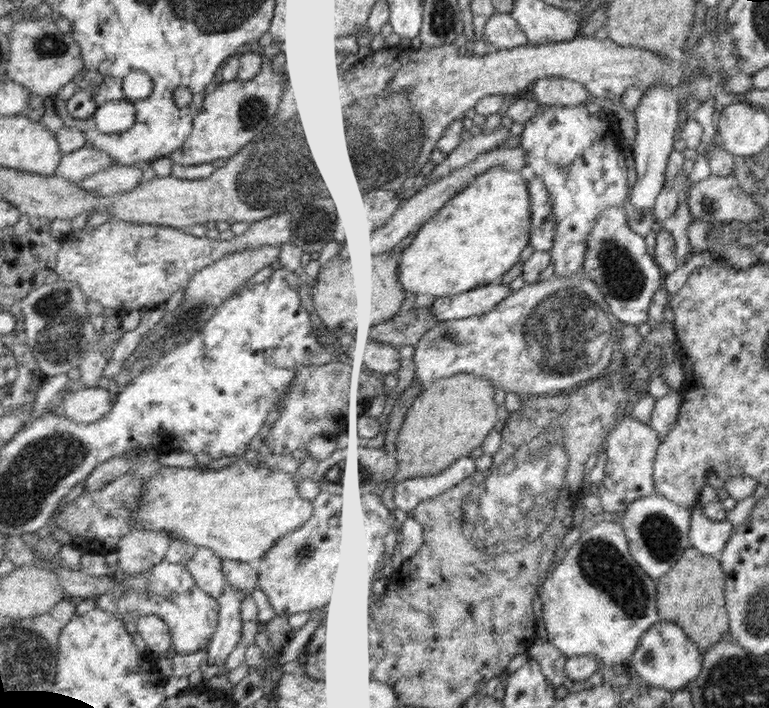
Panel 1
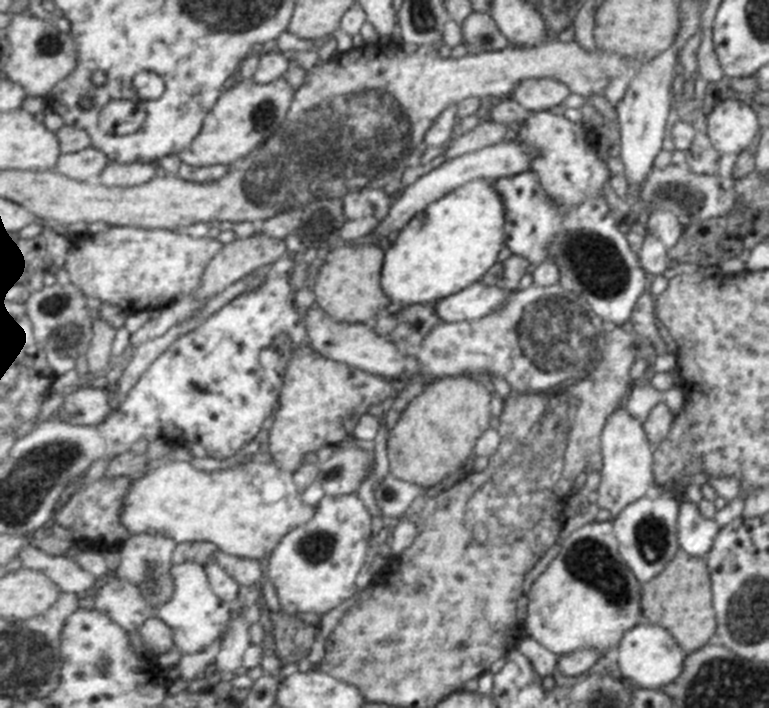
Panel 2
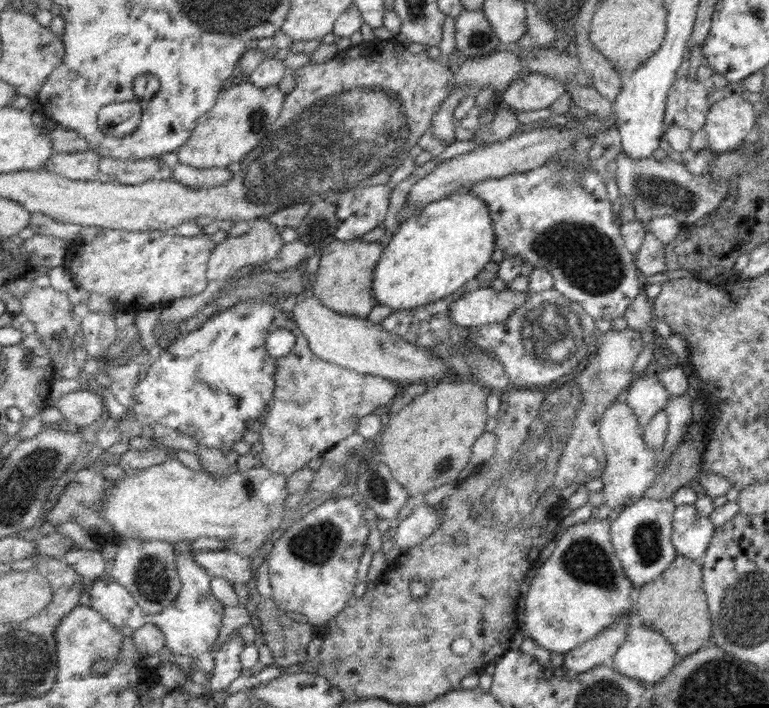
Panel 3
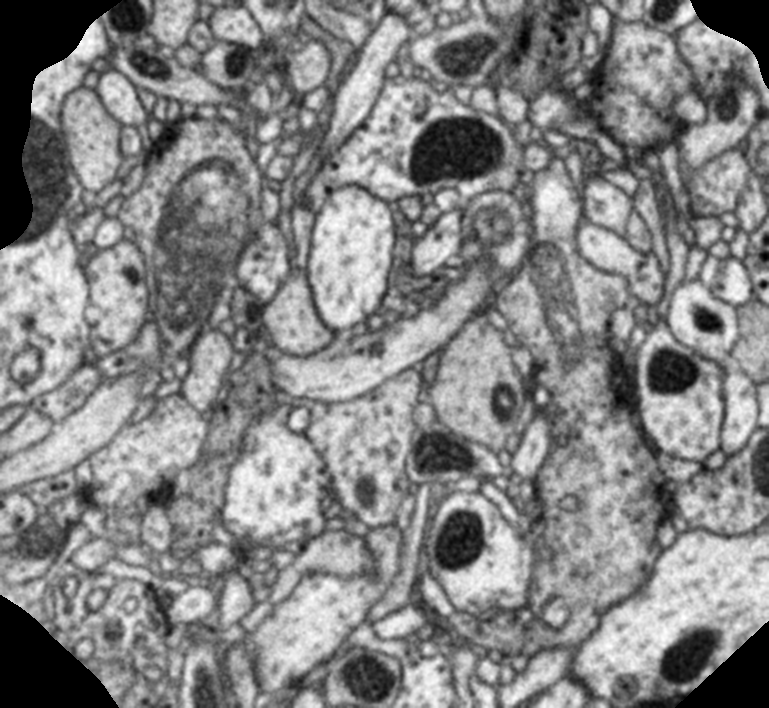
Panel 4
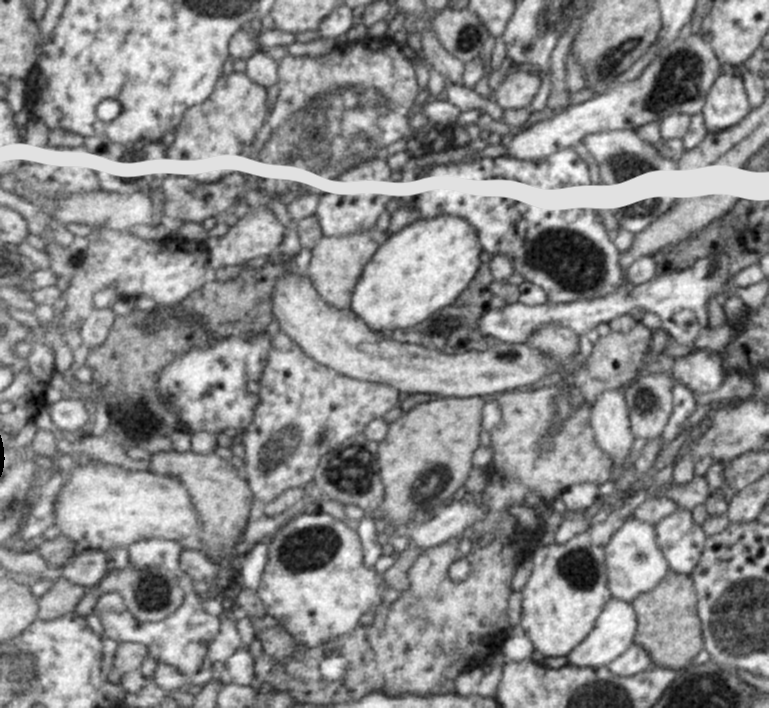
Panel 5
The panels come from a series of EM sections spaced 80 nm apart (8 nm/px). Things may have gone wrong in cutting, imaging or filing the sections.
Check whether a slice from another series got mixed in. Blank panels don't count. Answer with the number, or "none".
none

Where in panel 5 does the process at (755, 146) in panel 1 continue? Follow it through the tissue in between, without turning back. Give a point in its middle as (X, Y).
(728, 104)

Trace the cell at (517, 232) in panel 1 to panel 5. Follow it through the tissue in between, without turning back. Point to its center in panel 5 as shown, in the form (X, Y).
(426, 268)

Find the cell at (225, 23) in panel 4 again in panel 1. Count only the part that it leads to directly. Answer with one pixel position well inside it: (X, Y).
(542, 23)

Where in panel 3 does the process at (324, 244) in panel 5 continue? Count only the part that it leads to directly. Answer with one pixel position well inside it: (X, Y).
(344, 282)

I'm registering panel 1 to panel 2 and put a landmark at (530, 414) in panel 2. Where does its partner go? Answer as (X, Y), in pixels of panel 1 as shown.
(532, 414)

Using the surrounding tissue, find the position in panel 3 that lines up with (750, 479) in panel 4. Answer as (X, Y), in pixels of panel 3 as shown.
(567, 694)

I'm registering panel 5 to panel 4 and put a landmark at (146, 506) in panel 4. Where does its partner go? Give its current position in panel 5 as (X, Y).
(106, 306)

